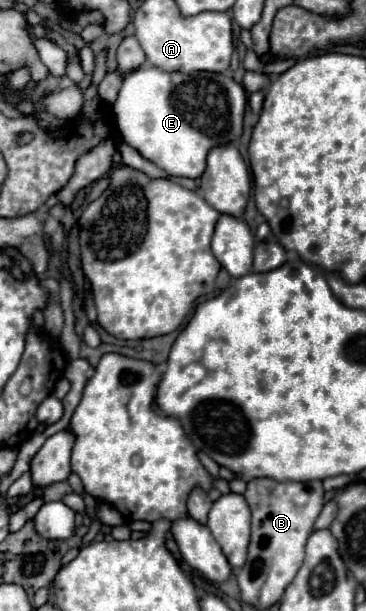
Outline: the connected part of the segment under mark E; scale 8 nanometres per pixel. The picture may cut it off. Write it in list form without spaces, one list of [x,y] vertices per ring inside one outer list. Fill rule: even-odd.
[[[140,67],[124,79],[114,103],[116,125],[122,139],[144,159],[172,177],[196,179],[204,173],[206,155],[220,145],[242,137],[246,91],[224,73],[164,73]]]

